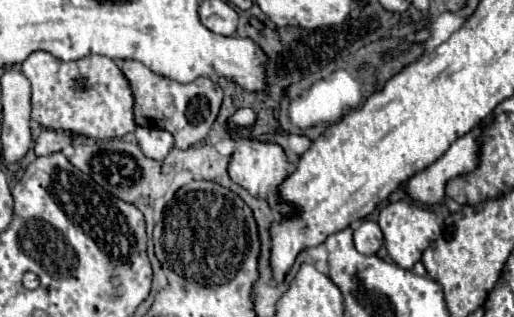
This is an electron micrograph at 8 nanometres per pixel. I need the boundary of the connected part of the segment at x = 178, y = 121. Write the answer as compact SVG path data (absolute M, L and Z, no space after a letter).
M124 61L122 73L130 81L134 93L134 117L138 125L160 127L170 131L174 135L176 147L180 149L188 149L190 145L202 141L210 133L218 117L218 109L222 105L222 89L212 79L198 77L192 83L178 83L156 75L138 61Z

